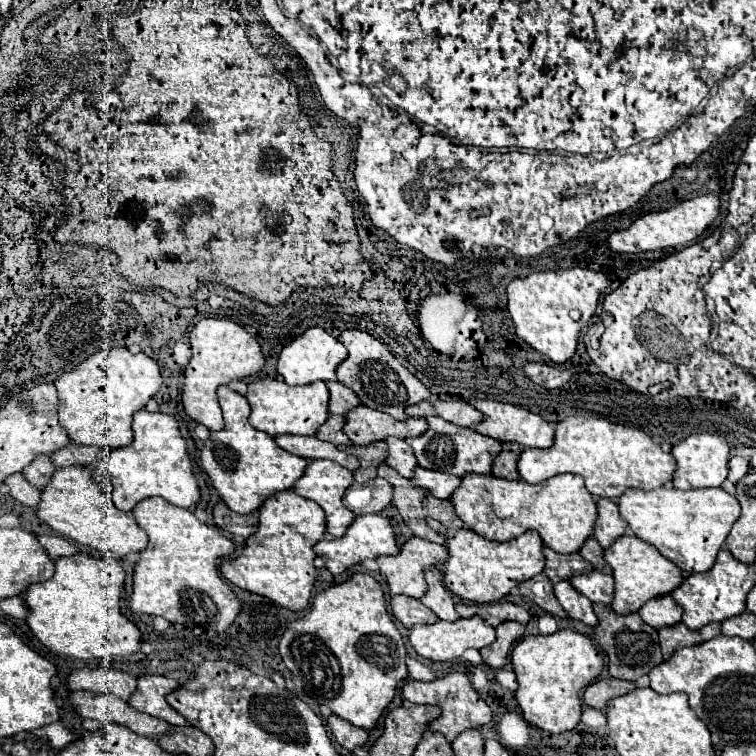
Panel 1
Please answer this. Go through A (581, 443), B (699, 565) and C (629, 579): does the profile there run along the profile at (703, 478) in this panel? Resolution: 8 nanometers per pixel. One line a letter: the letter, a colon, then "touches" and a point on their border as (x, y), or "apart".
A: touches (675, 466)
B: touches (693, 488)
C: apart

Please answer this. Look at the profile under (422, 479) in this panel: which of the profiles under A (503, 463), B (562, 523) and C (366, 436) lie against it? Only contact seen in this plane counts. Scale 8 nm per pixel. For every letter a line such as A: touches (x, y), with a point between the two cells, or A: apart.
A: apart
B: touches (456, 488)
C: apart

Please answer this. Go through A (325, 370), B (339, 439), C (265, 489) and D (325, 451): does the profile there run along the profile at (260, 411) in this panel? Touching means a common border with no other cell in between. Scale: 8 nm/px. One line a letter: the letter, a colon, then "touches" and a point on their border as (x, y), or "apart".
A: touches (298, 385)
B: touches (322, 423)
C: touches (250, 423)
D: touches (294, 434)

